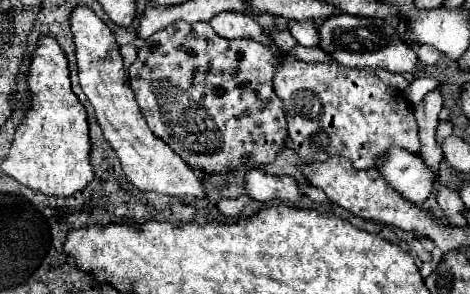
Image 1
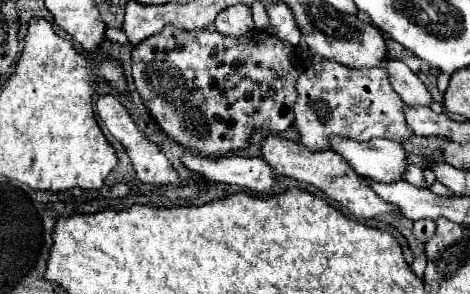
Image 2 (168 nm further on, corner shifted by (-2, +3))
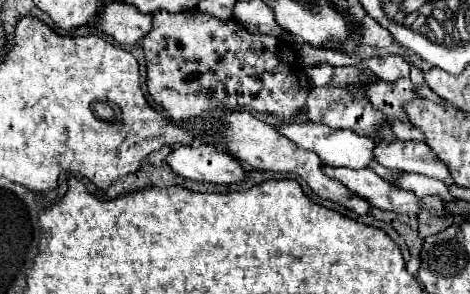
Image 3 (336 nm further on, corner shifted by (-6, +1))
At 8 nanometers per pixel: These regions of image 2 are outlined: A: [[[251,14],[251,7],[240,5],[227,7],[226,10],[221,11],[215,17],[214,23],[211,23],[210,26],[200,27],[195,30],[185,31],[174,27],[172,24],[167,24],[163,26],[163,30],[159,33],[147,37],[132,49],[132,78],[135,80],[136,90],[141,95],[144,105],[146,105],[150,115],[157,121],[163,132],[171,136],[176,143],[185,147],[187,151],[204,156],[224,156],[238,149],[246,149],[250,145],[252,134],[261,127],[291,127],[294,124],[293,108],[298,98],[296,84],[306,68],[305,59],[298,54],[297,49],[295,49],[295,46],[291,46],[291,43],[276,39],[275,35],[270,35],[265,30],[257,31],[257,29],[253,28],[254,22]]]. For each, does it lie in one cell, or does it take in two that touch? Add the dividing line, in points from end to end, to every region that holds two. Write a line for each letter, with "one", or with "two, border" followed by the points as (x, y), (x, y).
A: two, border (214, 23), (214, 26), (221, 33), (227, 35), (240, 35), (254, 28)

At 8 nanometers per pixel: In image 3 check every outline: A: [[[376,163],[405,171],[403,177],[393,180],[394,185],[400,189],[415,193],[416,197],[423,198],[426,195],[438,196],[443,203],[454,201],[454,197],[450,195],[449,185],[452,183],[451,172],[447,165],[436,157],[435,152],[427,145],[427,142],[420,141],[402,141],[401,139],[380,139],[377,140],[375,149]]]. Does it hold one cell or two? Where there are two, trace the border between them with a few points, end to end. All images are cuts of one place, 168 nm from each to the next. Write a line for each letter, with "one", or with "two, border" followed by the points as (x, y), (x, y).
A: two, border (406, 173), (417, 172), (442, 180), (448, 185)

